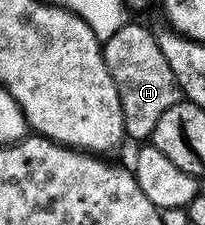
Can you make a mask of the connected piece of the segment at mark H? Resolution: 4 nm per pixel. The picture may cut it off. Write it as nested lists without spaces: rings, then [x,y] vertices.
[[[126,23],[118,27],[118,31],[114,31],[114,35],[110,35],[108,41],[103,42],[102,48],[104,62],[110,71],[110,79],[114,79],[114,87],[118,87],[125,138],[129,142],[131,140],[138,141],[137,143],[147,142],[152,136],[154,127],[158,127],[158,119],[162,119],[162,115],[166,115],[166,111],[170,111],[170,107],[174,107],[182,97],[174,79],[174,71],[170,71],[170,63],[166,63],[166,55],[162,55],[162,47],[158,47],[156,33],[148,30],[144,25]]]

